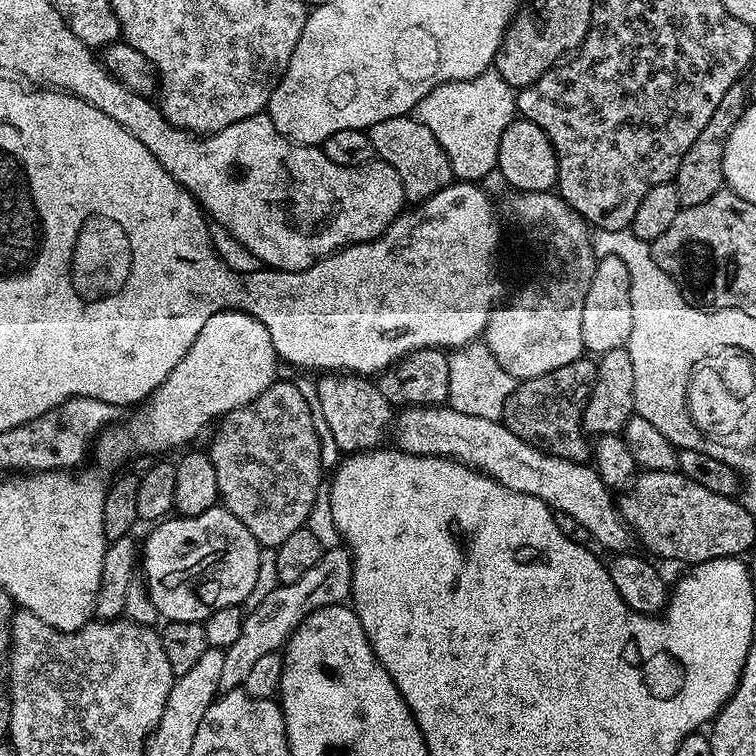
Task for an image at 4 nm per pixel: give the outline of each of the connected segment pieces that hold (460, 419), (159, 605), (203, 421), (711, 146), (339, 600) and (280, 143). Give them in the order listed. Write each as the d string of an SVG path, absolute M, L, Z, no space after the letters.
M408 406L395 413L394 436L395 432L395 447L401 452L409 452L411 456L443 456L446 460L456 460L467 468L475 468L476 471L484 473L491 480L497 480L499 484L510 490L530 494L546 502L549 508L556 512L570 514L570 518L586 526L589 537L593 541L597 540L602 547L609 548L609 553L627 553L631 549L628 547L634 544L633 533L620 516L613 493L602 482L602 478L598 478L595 467L587 463L578 464L573 460L551 456L548 452L537 448L535 444L527 444L525 440L518 438L518 434L510 431L500 420L474 418L447 406Z
M217 506L206 510L197 516L180 516L173 518L165 518L155 525L156 528L148 537L145 538L144 544L142 540L142 579L148 586L148 593L154 602L154 606L160 612L161 617L165 621L174 623L201 623L214 610L222 610L223 608L234 608L243 605L243 600L251 594L256 588L256 579L260 576L260 552L261 545L257 544L254 534L250 534L250 530L246 530L246 526L242 526L242 522L238 522L238 518L234 518L234 514L230 514L228 509L223 506Z
M229 310L226 312L219 312L218 314L214 314L214 318L209 318L209 320L207 320L207 322L206 322L206 326L202 326L202 330L198 334L198 338L194 338L194 342L190 346L190 350L188 351L188 353L186 355L184 355L184 357L182 358L182 362L178 362L178 366L174 366L174 370L170 370L170 378L166 378L166 382L162 382L162 386L158 386L158 390L154 390L152 392L152 395L148 397L148 399L147 399L146 403L143 405L143 407L141 407L139 409L139 411L137 411L137 412L140 412L140 411L141 412L138 413L136 416L136 425L134 425L132 429L120 428L121 426L112 426L112 427L109 427L107 430L100 432L98 439L95 441L95 444L94 444L94 454L96 452L97 458L100 460L105 460L105 462L108 464L116 464L119 462L119 460L126 459L127 456L130 455L131 452L135 450L135 448L137 448L137 450L140 452L164 452L164 453L160 453L160 454L168 454L166 452L170 451L171 448L180 448L181 447L180 449L183 449L185 446L188 446L188 445L183 446L183 444L190 443L191 440L194 439L195 436L198 435L199 432L202 431L203 428L206 427L207 424L211 422L211 420L213 420L213 422L219 421L221 418L227 416L229 412L233 412L235 410L235 408L241 408L242 406L246 406L250 402L254 402L254 398L258 398L259 396L261 396L265 390L267 390L272 384L276 383L276 381L278 379L278 373L276 373L276 364L278 365L278 357L276 355L276 351L274 350L274 342L270 342L270 334L269 334L269 332L267 332L266 326L262 326L262 322L258 322L254 318L250 318L250 316L248 314L246 314L245 312L234 312L234 311Z
M738 82L734 86L730 86L730 90L726 90L726 94L722 97L722 102L718 102L718 110L714 110L714 114L710 114L710 122L706 122L706 126L702 126L702 134L698 134L698 138L694 138L694 142L685 150L674 177L681 208L698 206L702 202L706 202L706 198L714 198L714 194L721 191L724 184L724 171L722 170L724 140L749 103L750 93L743 83Z
M329 547L324 557L315 566L306 570L298 582L280 584L273 592L268 592L256 604L256 609L245 615L242 634L234 646L223 649L221 689L236 690L246 682L246 674L258 663L258 658L267 652L280 652L292 637L292 631L310 614L320 608L344 604L352 594L352 554L347 547Z
M261 114L251 116L250 118L242 118L242 122L234 122L234 126L226 126L226 130L218 130L211 134L204 134L197 138L193 133L183 132L181 128L175 128L174 125L164 120L160 123L160 140L144 140L142 146L146 146L146 150L150 150L150 154L154 154L154 158L158 158L160 165L167 170L174 179L176 179L183 188L188 189L188 193L194 197L201 209L221 228L225 228L231 236L238 238L238 242L242 242L242 246L246 246L246 250L250 250L250 254L256 256L257 261L261 265L267 266L273 270L281 272L301 272L310 266L314 266L318 261L330 256L340 249L348 247L349 244L361 244L367 240L380 236L394 223L397 223L396 215L403 213L406 208L406 197L404 195L404 187L402 186L402 178L398 178L398 174L394 170L394 166L390 166L384 160L374 158L369 164L362 166L338 166L334 162L330 162L330 158L326 158L323 147L313 146L310 144L294 144L287 140L274 126L274 122L267 116Z

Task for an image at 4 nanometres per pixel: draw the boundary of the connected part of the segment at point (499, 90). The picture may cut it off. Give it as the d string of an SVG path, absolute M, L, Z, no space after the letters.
M489 70L473 80L455 80L439 84L416 105L414 115L425 124L430 134L434 134L434 138L438 138L442 150L448 155L453 177L460 182L480 182L483 181L483 176L497 171L496 159L500 135L506 130L506 126L512 124L517 115L516 92L496 71Z

